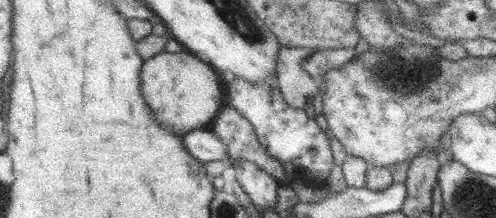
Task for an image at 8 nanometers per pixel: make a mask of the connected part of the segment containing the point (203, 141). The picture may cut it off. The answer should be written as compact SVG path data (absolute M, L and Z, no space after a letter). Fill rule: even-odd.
M210 127L186 132L183 141L188 152L204 163L222 160L226 154L225 142Z

